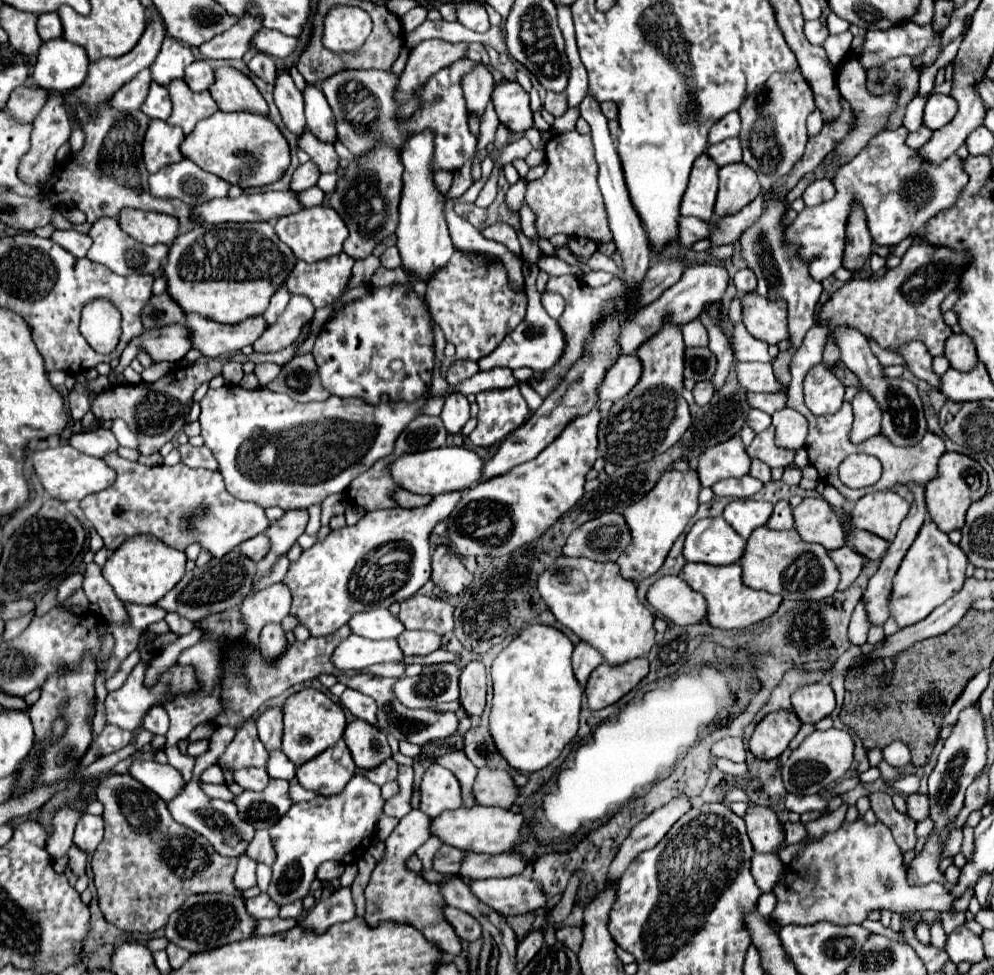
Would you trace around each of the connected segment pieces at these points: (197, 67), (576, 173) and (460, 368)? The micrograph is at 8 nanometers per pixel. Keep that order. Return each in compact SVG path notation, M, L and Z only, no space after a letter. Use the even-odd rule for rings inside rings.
M195 60L185 70L185 78L183 80L189 84L189 88L193 92L203 92L203 90L209 90L209 86L215 80L215 74L213 74L211 66L205 60Z
M579 132L555 134L545 146L547 172L539 180L527 182L525 202L537 214L537 232L551 238L561 232L567 236L581 236L595 242L611 242L613 236L607 226L607 212L603 196L597 186L597 160L591 136Z
M459 362L451 370L451 384L449 385L457 385L475 375L478 371L477 366L471 364L471 362Z

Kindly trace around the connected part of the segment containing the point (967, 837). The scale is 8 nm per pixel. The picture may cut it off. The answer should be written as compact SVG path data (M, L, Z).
M963 827L963 844L961 847L961 853L965 856L966 860L971 858L974 850L974 829L969 827Z

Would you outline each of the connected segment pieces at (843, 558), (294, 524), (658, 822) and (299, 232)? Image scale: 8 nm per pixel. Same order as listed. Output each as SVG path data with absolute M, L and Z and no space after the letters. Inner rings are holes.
M849 546L831 550L829 556L831 556L831 560L837 564L837 568L839 568L839 572L841 572L839 590L843 592L843 590L849 588L849 584L853 584L855 578L859 576L859 572L861 572L861 568L863 568L863 556L861 556L859 552L855 552L853 548L849 548Z
M287 510L285 516L277 522L273 522L269 528L267 528L267 536L271 540L271 548L269 548L269 554L265 556L265 560L257 562L257 572L255 572L255 580L253 580L253 586L257 580L261 580L263 576L267 576L273 568L273 564L285 556L289 552L289 548L297 542L297 538L305 532L305 526L307 526L307 520L309 520L309 514L307 510Z
M675 796L669 804L657 808L647 818L643 818L627 836L623 846L619 848L611 868L609 868L609 880L619 880L621 874L627 870L629 862L643 850L653 848L667 832L669 828L691 808L689 796Z
M313 206L313 208L305 208L293 216L285 216L275 224L275 232L277 236L295 252L295 256L299 260L305 262L315 262L315 260L323 260L327 256L339 254L343 250L343 242L349 236L347 226L343 224L341 216L331 208L331 206Z

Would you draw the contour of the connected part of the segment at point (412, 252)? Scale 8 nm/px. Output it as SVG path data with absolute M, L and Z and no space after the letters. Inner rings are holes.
M427 128L423 132L411 134L401 150L401 162L405 166L403 172L403 194L401 194L401 204L399 204L399 226L397 226L397 248L403 258L403 268L411 272L413 276L421 280L429 280L441 266L449 262L449 256L455 252L451 244L451 236L447 230L447 220L445 220L445 204L447 198L441 194L433 182L433 132Z

